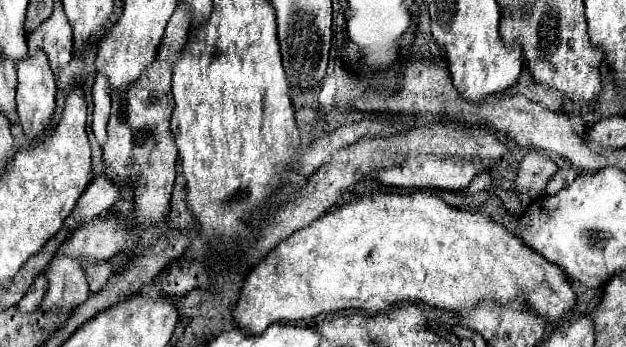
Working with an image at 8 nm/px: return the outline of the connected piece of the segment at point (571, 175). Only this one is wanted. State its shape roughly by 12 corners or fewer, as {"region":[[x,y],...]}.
{"region":[[559,169],[551,177],[545,193],[555,191],[573,183],[579,173],[575,169]]}

